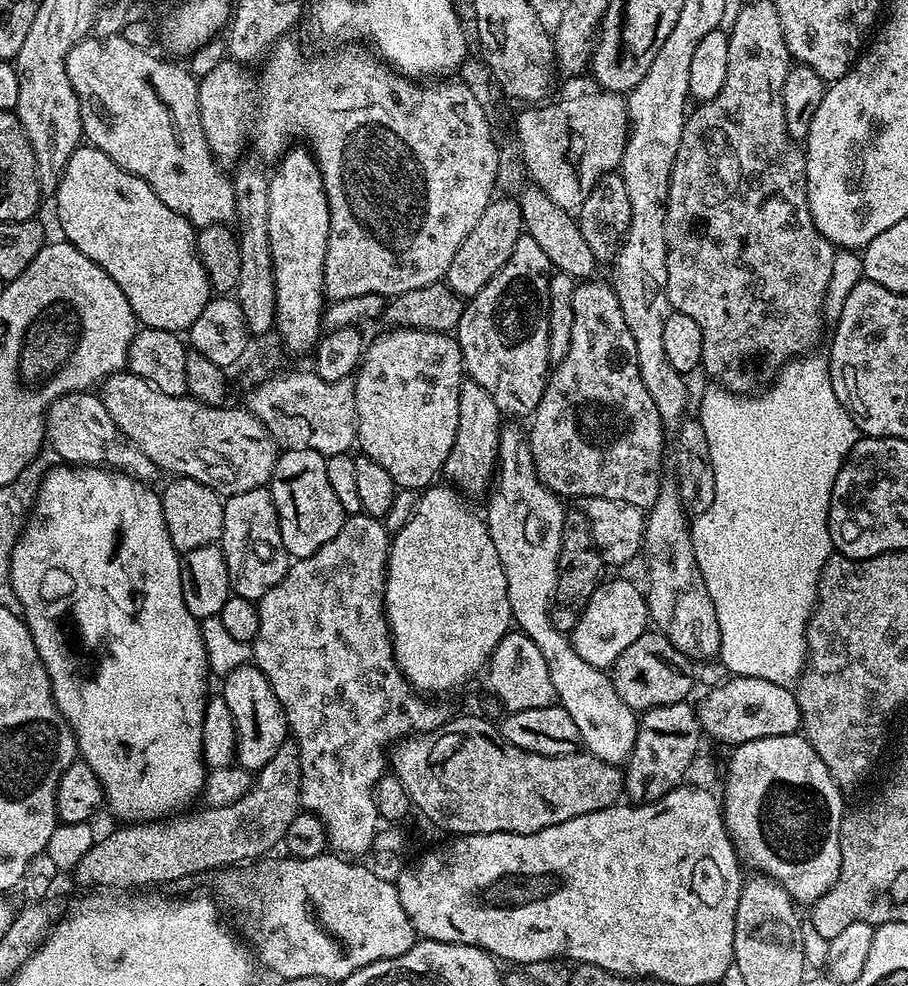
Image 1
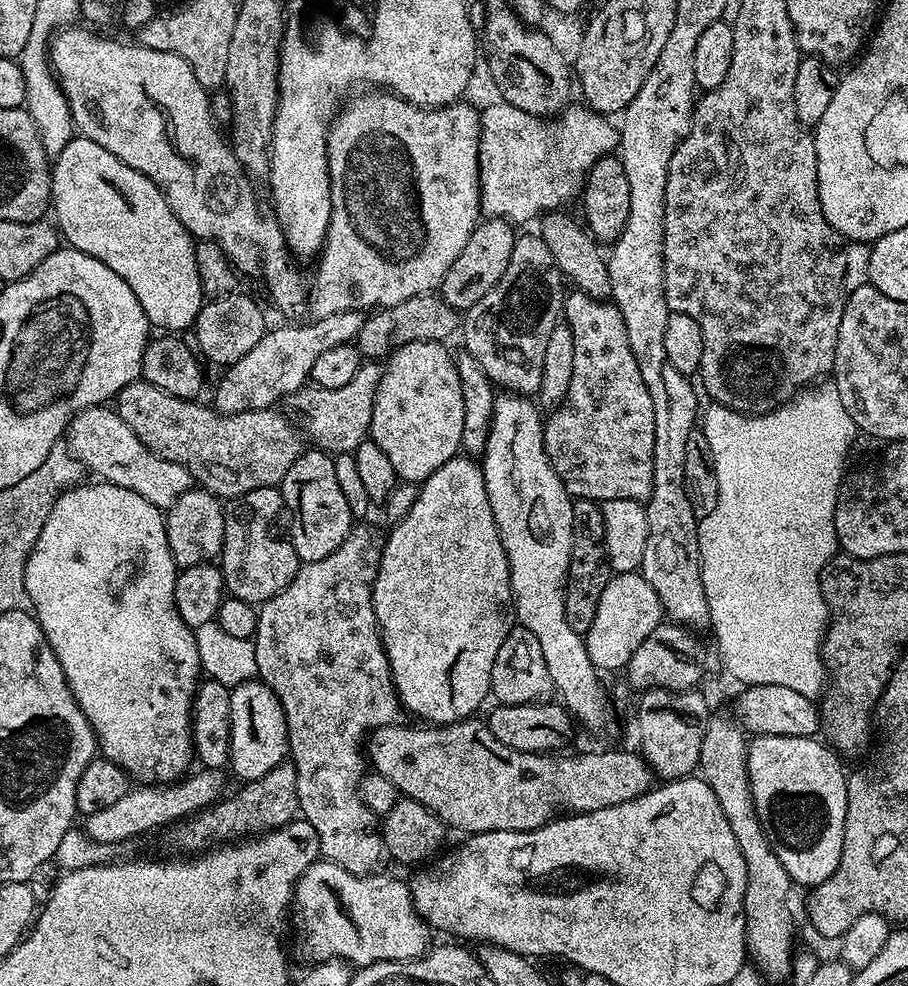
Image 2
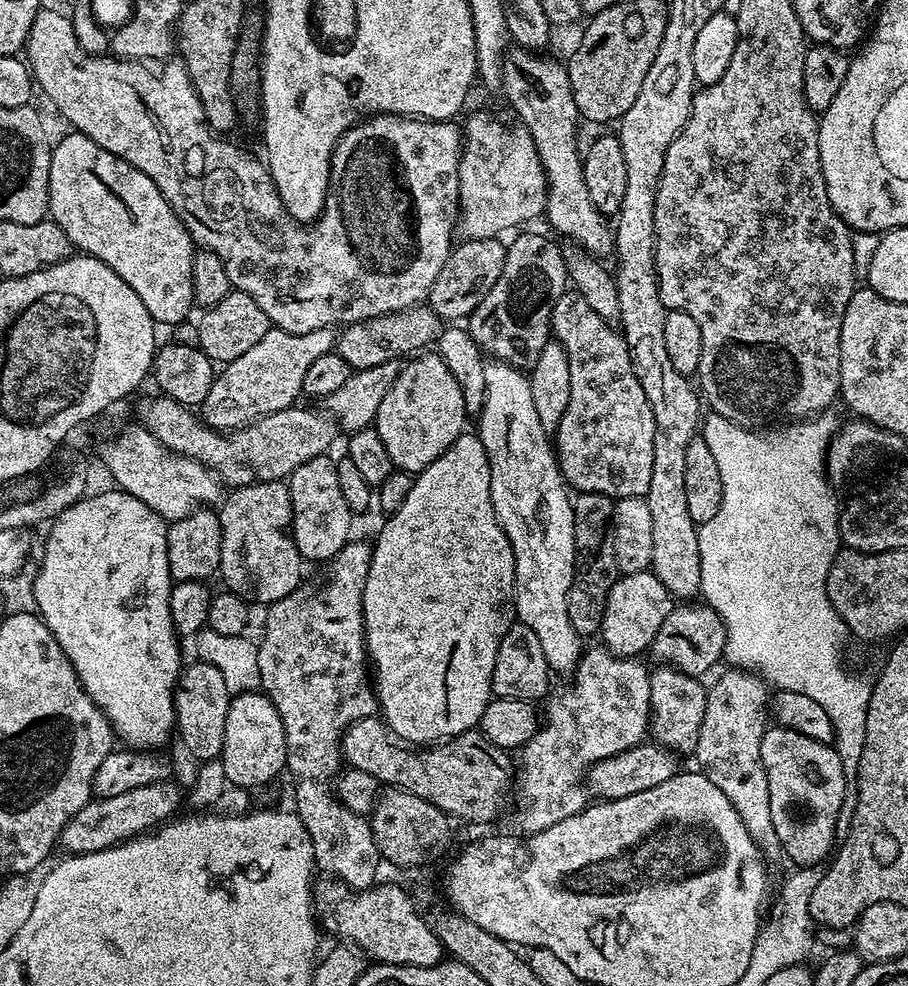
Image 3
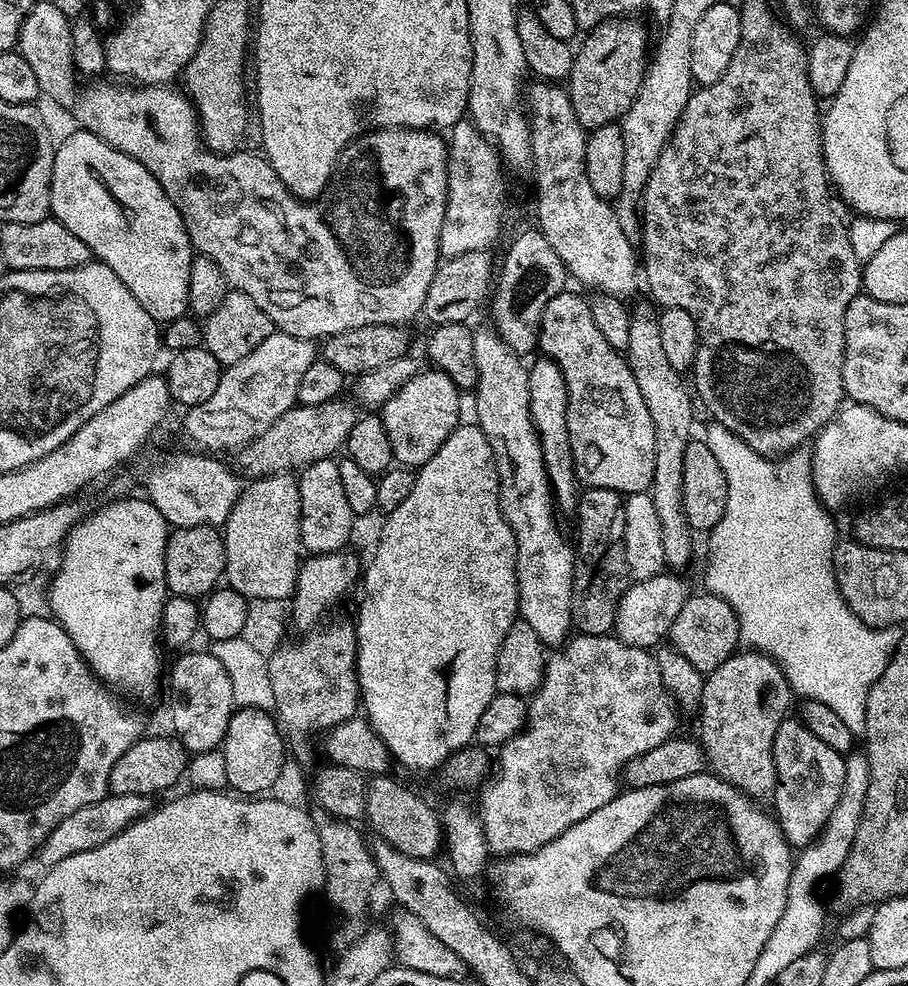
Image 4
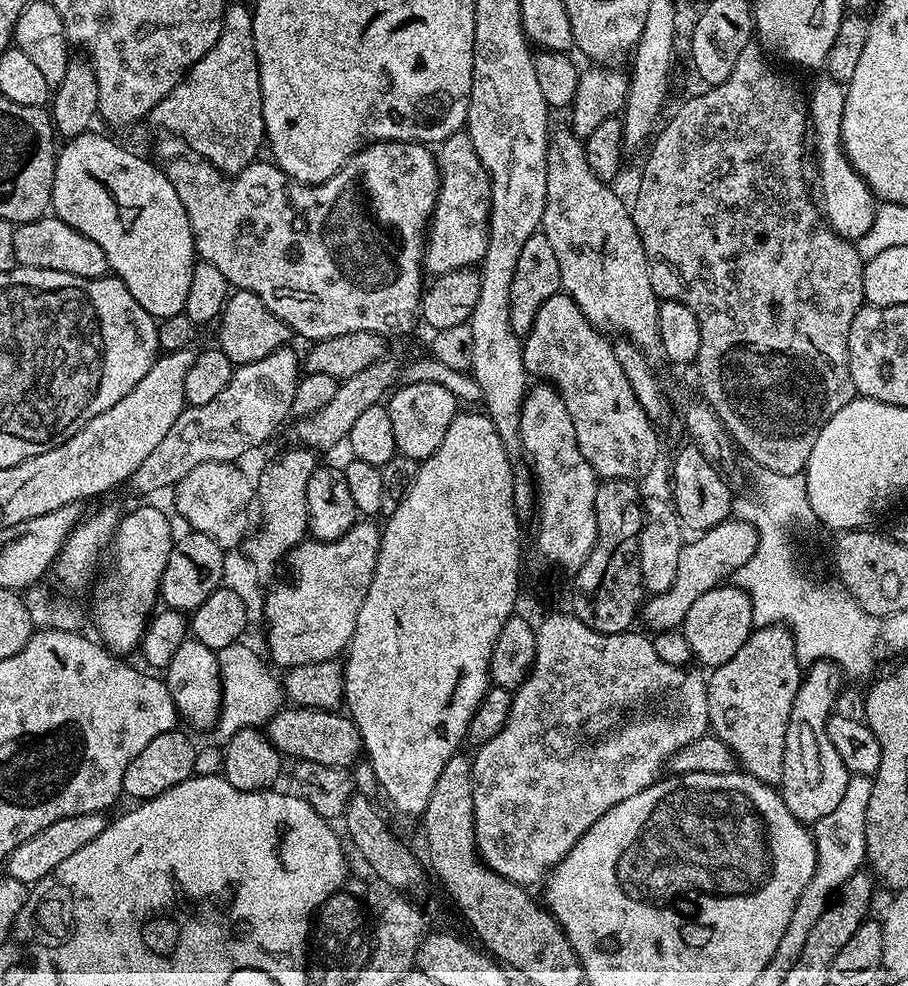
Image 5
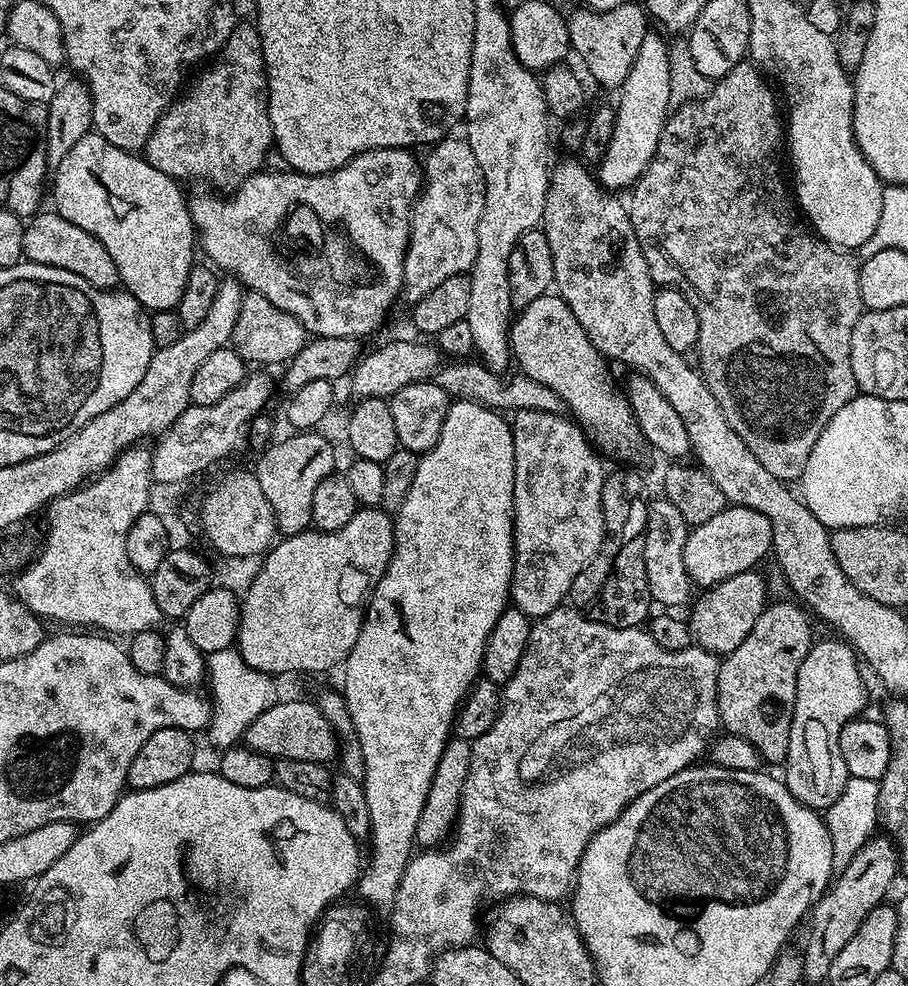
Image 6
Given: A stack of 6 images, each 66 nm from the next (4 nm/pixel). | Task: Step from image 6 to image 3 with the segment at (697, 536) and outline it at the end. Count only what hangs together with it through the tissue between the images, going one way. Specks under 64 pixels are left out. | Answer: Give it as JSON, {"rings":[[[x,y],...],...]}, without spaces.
{"rings":[[[650,570],[621,575],[608,591],[608,601],[604,607],[603,643],[615,656],[639,657],[640,652],[645,653],[651,647],[654,635],[658,634],[659,627],[673,607],[674,598]]]}

